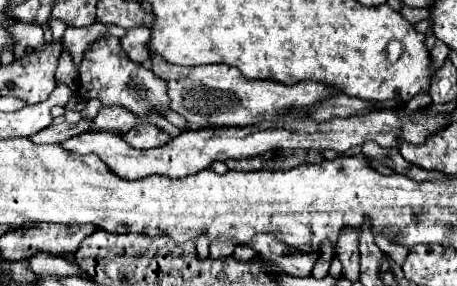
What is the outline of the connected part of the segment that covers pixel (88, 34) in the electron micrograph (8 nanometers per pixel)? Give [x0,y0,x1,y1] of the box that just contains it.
[62,23,126,69]

